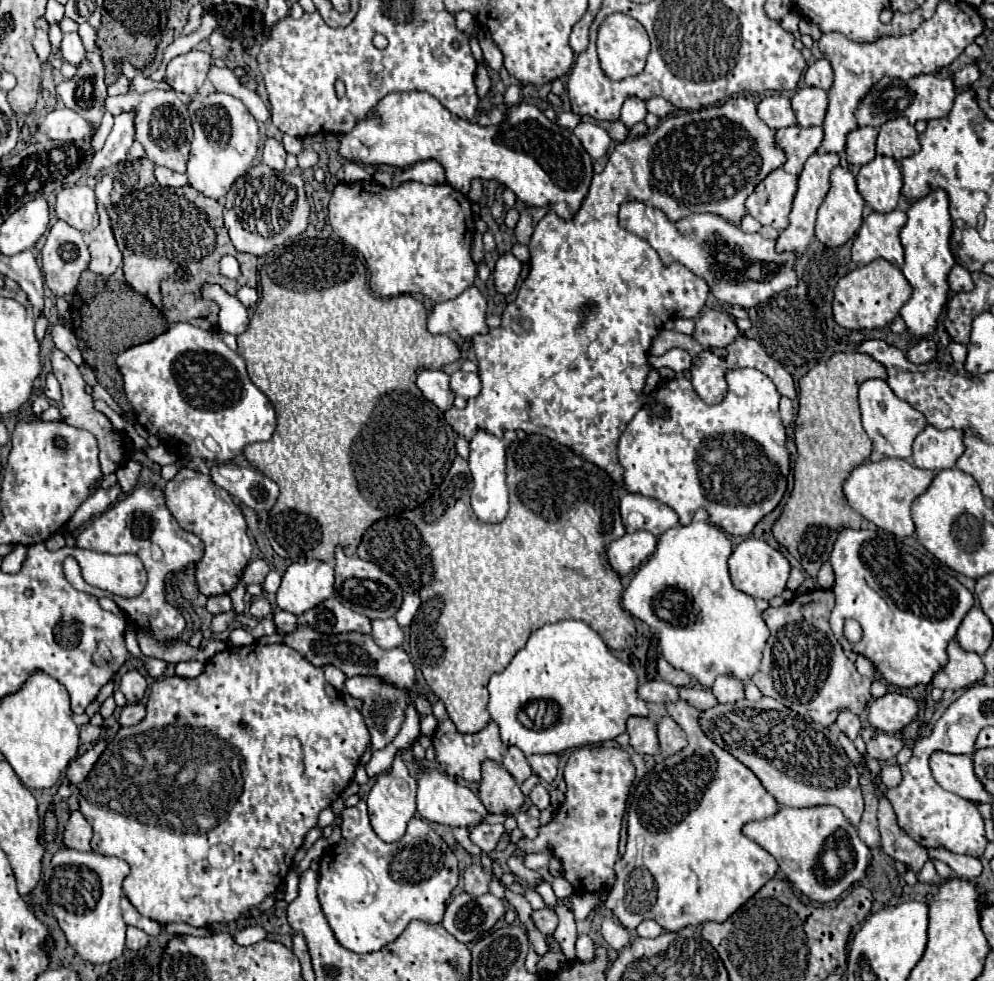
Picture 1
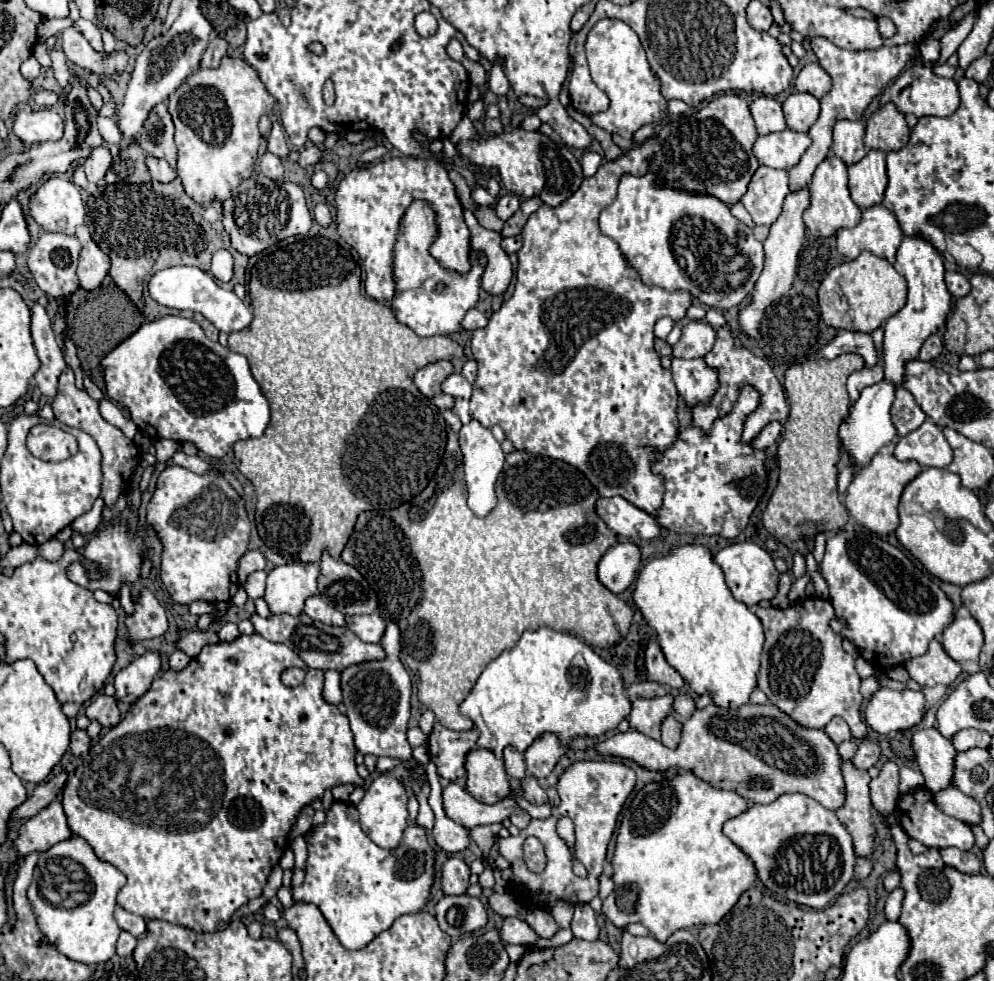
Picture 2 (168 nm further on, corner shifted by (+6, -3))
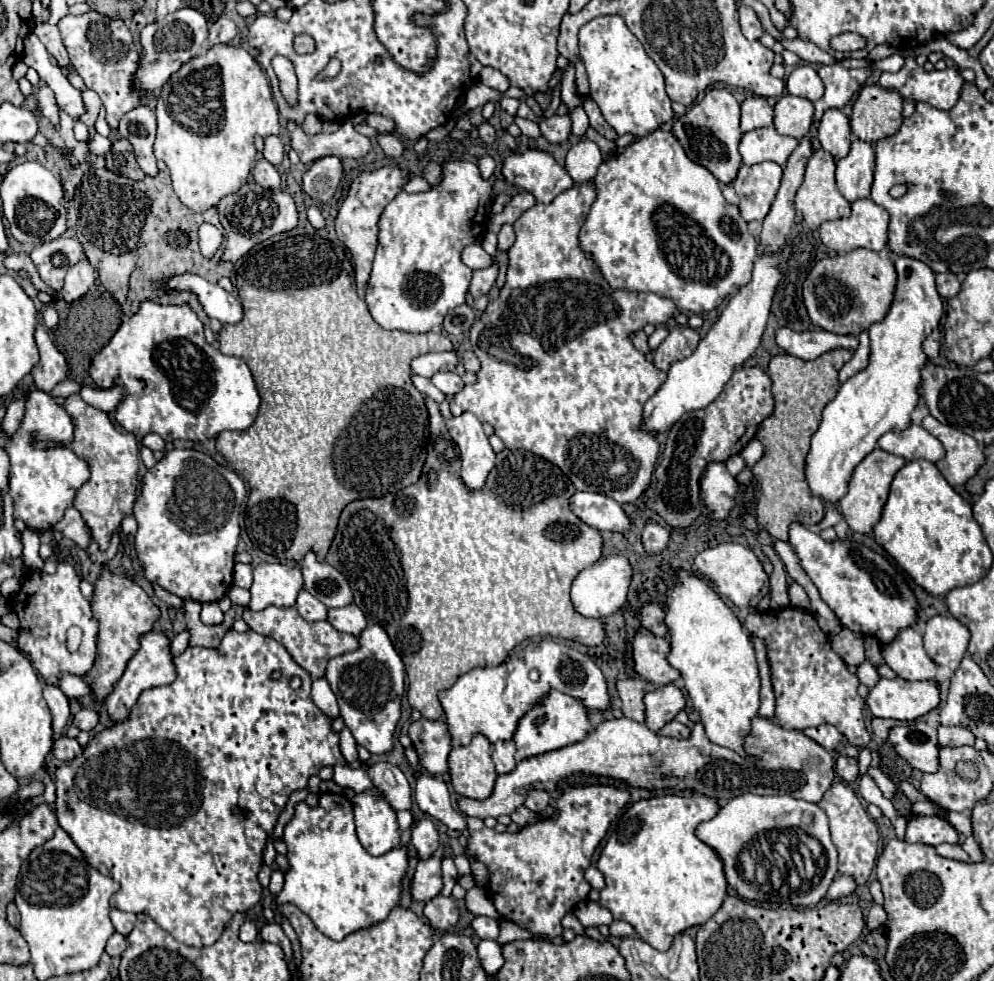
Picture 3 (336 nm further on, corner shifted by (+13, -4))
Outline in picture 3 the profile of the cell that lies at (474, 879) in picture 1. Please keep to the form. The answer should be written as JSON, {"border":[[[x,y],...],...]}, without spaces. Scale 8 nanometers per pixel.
{"border":[[[437,855],[431,859],[419,861],[411,879],[411,899],[413,901],[429,901],[439,895],[443,887],[441,879],[441,861]]]}

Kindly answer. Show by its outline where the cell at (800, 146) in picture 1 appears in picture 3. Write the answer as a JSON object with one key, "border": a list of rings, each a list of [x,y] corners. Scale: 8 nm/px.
{"border":[[[761,127],[743,133],[739,143],[739,153],[745,165],[755,165],[763,161],[785,165],[789,155],[795,151],[795,147],[797,147],[797,139],[779,135],[775,127]]]}

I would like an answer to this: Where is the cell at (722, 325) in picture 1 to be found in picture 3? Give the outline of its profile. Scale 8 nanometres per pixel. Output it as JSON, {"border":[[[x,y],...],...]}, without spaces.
{"border":[[[675,327],[667,339],[653,351],[653,365],[661,371],[667,371],[673,361],[689,357],[699,345],[699,333],[691,327]]]}

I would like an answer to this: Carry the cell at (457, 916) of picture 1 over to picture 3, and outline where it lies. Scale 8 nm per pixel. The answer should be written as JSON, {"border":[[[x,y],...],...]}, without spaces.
{"border":[[[437,895],[425,903],[423,915],[427,917],[427,921],[433,929],[443,929],[443,931],[447,931],[449,927],[453,927],[459,921],[459,909],[457,909],[455,901],[451,897],[441,897],[441,895]]]}

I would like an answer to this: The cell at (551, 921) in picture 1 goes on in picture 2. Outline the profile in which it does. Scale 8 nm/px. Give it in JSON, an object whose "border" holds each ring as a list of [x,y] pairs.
{"border":[[[504,918],[504,924],[502,924],[502,940],[506,944],[536,944],[538,940],[538,934],[534,932],[534,928],[526,922],[526,920],[520,920],[520,918]]]}

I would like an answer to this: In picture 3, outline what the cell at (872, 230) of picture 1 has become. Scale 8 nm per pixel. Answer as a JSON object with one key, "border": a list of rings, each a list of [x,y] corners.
{"border":[[[857,199],[851,203],[851,217],[825,221],[819,227],[819,235],[821,235],[821,241],[837,253],[849,253],[859,247],[881,251],[887,247],[887,223],[889,223],[889,213],[881,205],[873,203],[871,199]]]}

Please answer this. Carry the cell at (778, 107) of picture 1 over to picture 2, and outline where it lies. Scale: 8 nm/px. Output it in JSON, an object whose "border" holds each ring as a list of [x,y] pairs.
{"border":[[[758,96],[750,104],[750,112],[754,116],[758,134],[770,134],[770,132],[782,132],[786,128],[782,104],[774,96]]]}

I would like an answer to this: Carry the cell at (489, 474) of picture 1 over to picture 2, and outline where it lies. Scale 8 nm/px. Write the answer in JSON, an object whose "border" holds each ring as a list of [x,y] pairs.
{"border":[[[476,420],[462,426],[460,450],[464,456],[464,474],[466,474],[466,486],[468,486],[468,508],[472,508],[472,512],[476,516],[484,518],[496,508],[494,484],[496,484],[496,478],[504,466],[504,452],[500,448],[500,442],[492,436],[492,432]]]}

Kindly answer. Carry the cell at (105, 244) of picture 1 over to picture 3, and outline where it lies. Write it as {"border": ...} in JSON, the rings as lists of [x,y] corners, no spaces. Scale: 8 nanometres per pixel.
{"border":[[[83,259],[75,267],[69,269],[69,273],[65,277],[65,285],[59,291],[59,297],[63,297],[67,303],[77,301],[93,287],[95,279],[97,279],[95,267],[91,267],[91,263],[87,259]]]}

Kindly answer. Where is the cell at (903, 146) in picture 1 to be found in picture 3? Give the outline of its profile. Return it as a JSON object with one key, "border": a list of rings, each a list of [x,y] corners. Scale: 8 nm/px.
{"border":[[[863,85],[859,97],[853,103],[851,131],[857,139],[877,143],[891,137],[903,123],[903,97],[895,89],[881,85]]]}

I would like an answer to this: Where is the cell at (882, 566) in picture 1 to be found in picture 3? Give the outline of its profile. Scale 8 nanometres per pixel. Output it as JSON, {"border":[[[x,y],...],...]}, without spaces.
{"border":[[[801,523],[789,527],[789,545],[805,573],[817,585],[821,599],[851,631],[873,635],[879,643],[889,643],[901,629],[917,623],[917,599],[907,583],[909,577],[883,555],[855,541],[823,541]]]}

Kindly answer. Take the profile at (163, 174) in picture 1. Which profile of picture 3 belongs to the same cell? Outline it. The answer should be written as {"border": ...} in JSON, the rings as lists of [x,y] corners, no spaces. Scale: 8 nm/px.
{"border":[[[137,105],[129,113],[125,113],[119,121],[119,133],[127,139],[133,149],[139,167],[145,175],[157,175],[157,159],[153,155],[155,141],[155,111],[149,105]]]}

